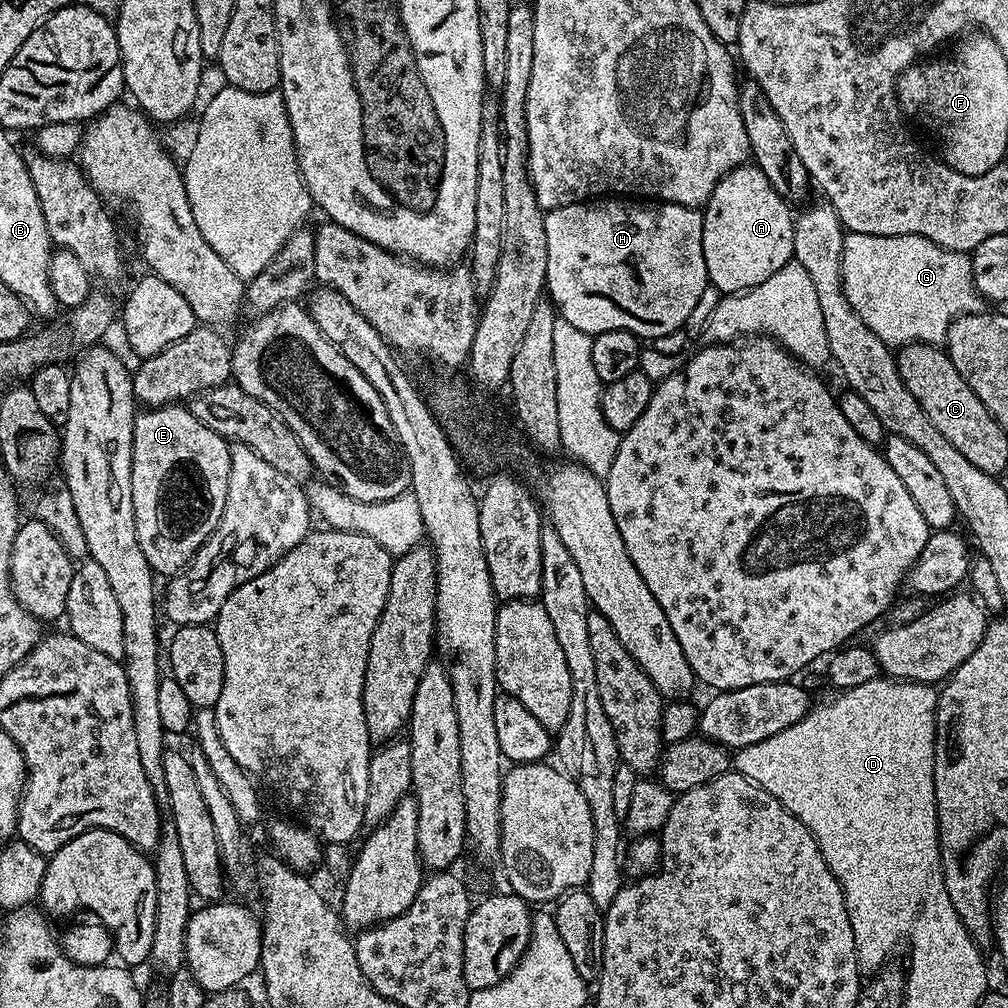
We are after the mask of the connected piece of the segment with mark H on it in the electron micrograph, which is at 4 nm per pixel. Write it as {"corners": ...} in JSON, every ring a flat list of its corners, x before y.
{"corners":[[593,198,579,204,547,209,544,213,544,221,546,222,547,295,558,309,559,315,566,322,570,322,570,326,578,326,578,330,583,332,595,334,606,330,626,330,645,341,660,342,663,336,668,336,671,332,676,332,679,328,683,329,687,325,698,298,702,298,702,290,706,290,710,286,706,258,702,254,704,214,700,208,687,208,681,204,663,202,633,202,628,198]]}

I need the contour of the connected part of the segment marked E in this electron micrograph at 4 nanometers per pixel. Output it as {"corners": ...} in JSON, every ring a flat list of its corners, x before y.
{"corners":[[179,403,148,408,137,415,132,443,132,497,138,546,146,554,153,573,171,578,192,561,198,549,208,541,222,518,230,478,230,444,210,430,187,407]]}

